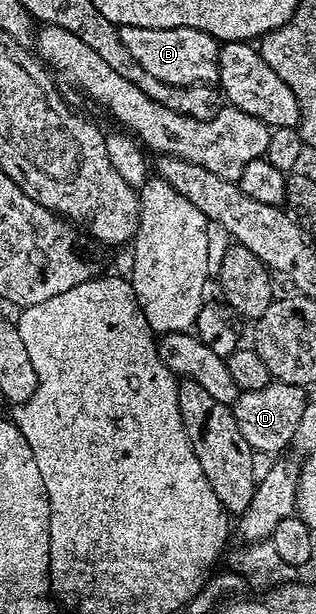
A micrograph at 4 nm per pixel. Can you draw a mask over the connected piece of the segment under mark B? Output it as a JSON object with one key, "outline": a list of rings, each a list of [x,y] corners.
{"outline":[[[125,26],[119,28],[119,40],[139,61],[141,70],[153,74],[166,84],[193,86],[214,85],[219,78],[220,41],[214,40],[208,32],[192,28],[154,28],[153,26]]]}

